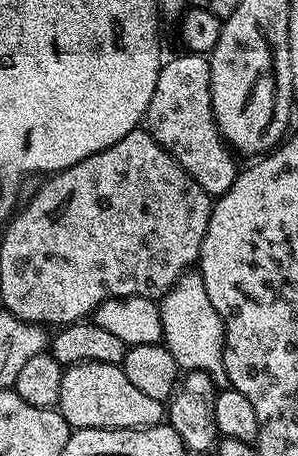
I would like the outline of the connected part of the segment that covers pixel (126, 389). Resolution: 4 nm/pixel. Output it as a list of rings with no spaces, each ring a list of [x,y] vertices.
[[[75,363],[66,366],[59,385],[56,410],[60,411],[70,428],[112,427],[115,431],[155,427],[167,415],[166,404],[135,389],[124,366],[116,363]]]

